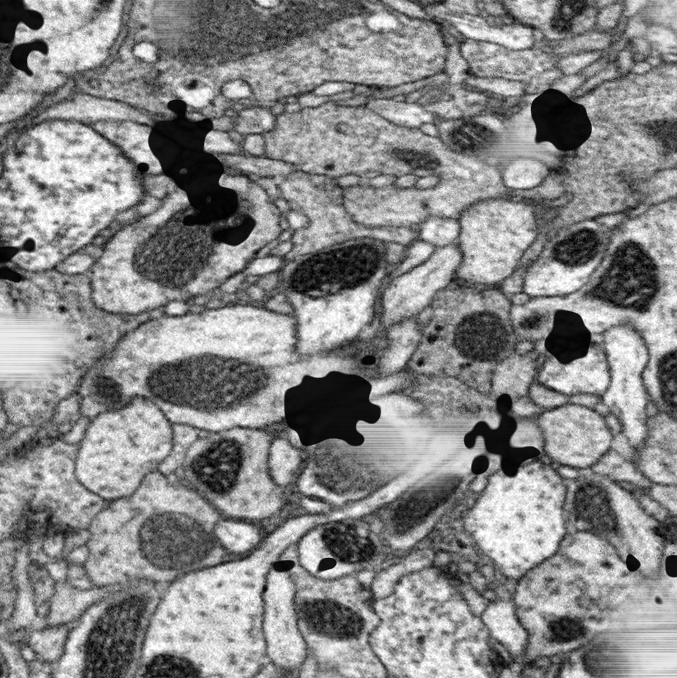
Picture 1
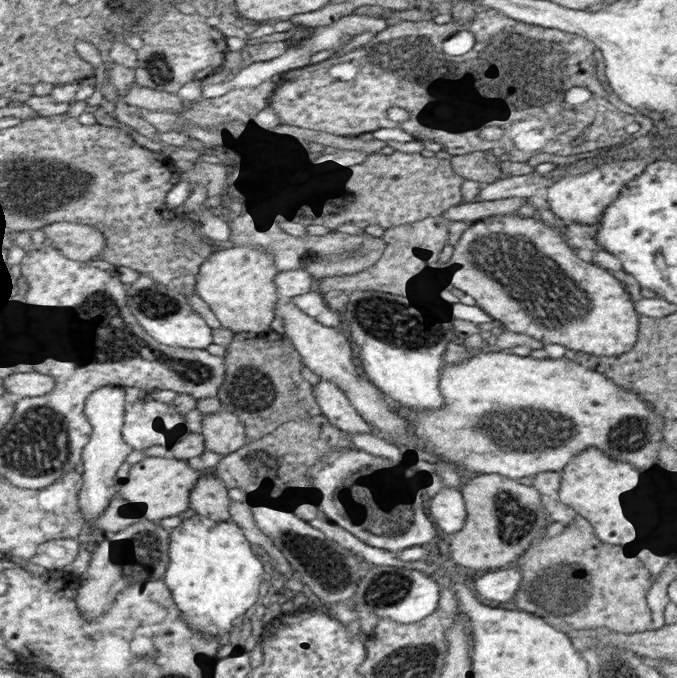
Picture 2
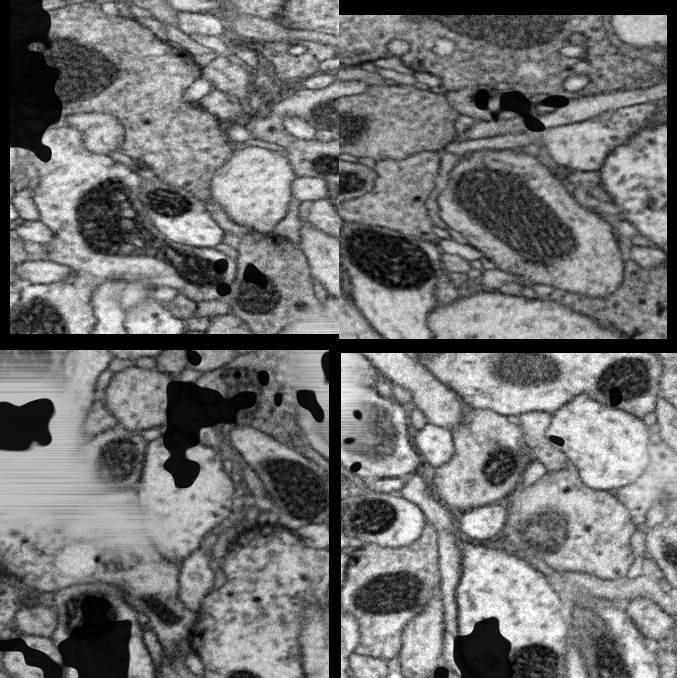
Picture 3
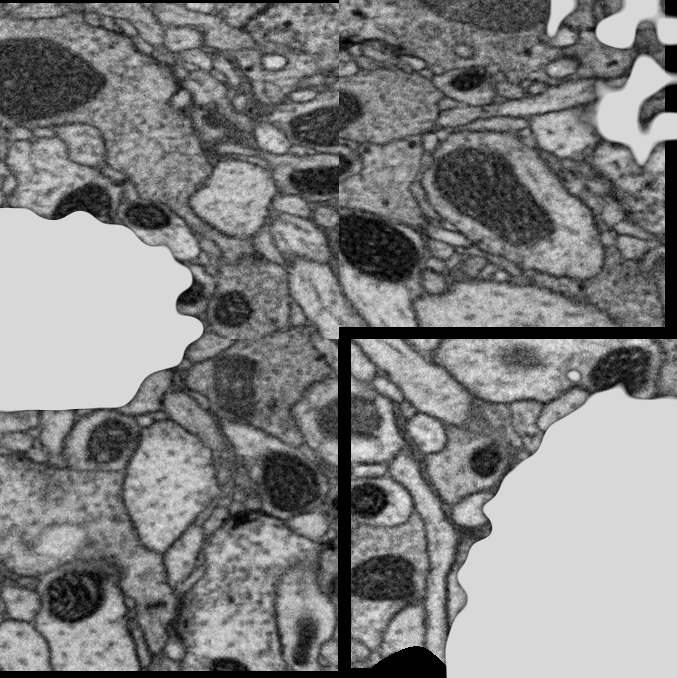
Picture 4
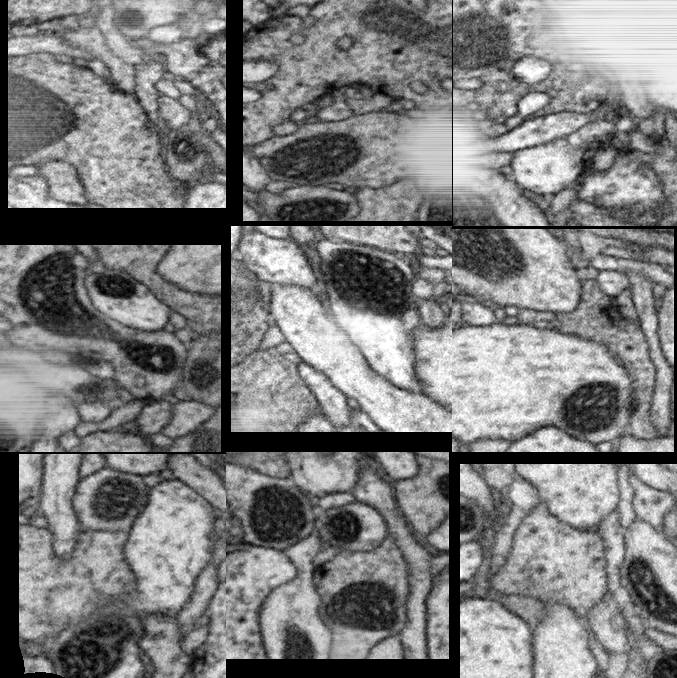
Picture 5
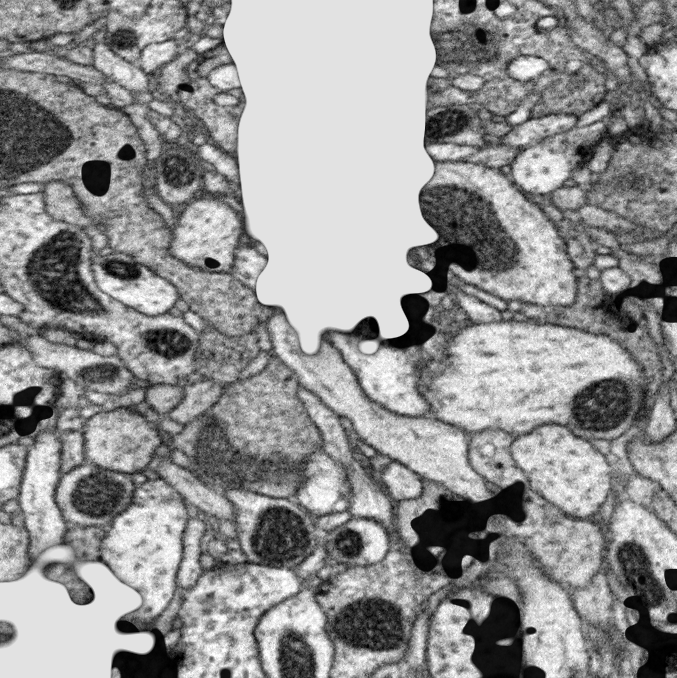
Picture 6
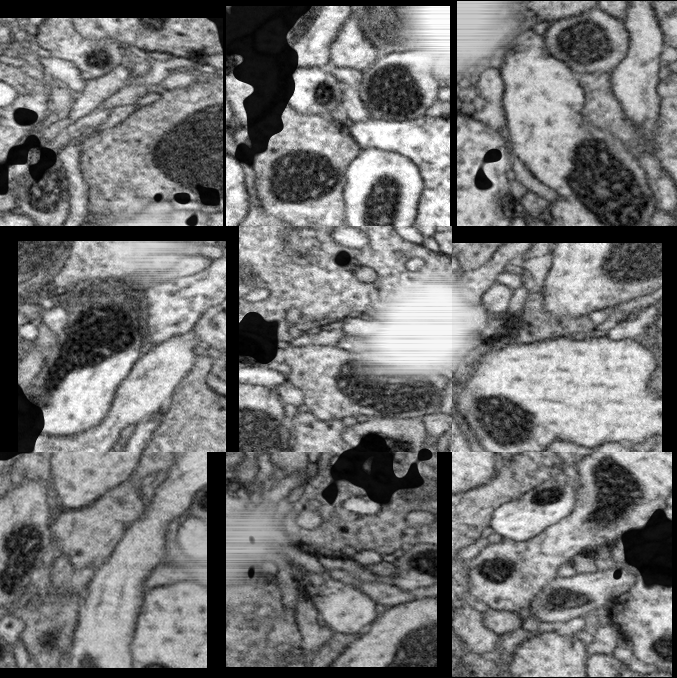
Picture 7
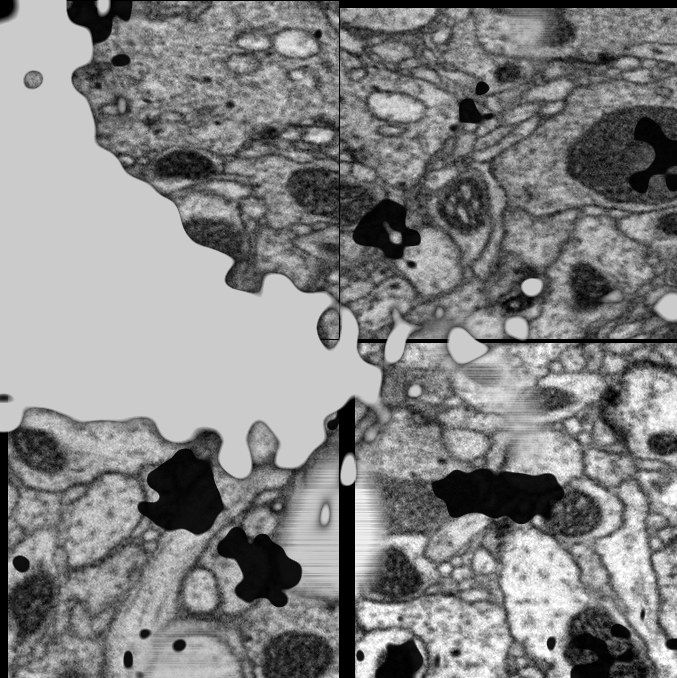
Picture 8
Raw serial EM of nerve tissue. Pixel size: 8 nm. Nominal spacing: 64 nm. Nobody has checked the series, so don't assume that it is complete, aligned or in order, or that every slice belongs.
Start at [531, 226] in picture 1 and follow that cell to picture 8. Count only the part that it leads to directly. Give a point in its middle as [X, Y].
[429, 259]

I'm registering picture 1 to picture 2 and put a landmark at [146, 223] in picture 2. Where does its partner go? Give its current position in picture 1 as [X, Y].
[582, 171]

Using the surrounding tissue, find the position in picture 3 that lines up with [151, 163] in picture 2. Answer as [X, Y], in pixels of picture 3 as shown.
[170, 59]

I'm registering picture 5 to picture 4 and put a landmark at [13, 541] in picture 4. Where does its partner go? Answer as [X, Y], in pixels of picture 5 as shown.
[25, 609]

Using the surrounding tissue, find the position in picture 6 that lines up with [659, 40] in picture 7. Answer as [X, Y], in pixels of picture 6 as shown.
[22, 491]

